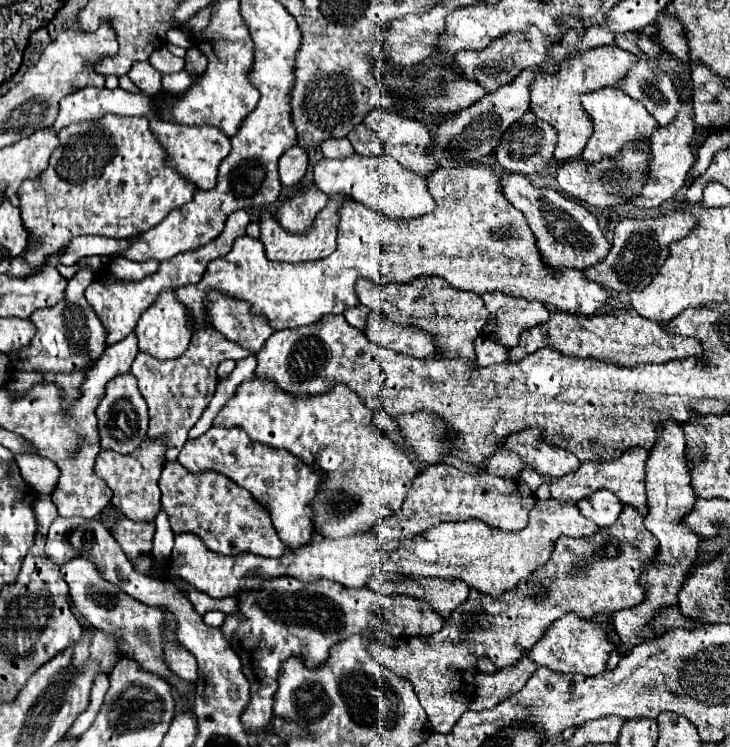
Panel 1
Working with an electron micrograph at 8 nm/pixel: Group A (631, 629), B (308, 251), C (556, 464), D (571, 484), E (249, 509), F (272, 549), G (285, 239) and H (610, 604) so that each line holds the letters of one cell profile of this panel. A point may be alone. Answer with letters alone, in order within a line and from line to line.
A
B G
C
D
E F
H

